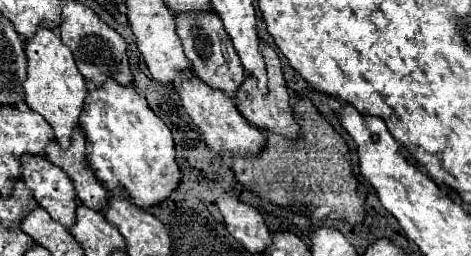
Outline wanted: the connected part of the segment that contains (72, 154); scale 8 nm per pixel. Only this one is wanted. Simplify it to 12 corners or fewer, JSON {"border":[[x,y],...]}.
{"border":[[85,136],[67,150],[47,146],[47,160],[75,184],[83,206],[103,212],[111,194],[85,158]]}

